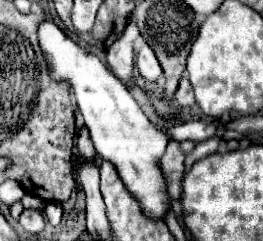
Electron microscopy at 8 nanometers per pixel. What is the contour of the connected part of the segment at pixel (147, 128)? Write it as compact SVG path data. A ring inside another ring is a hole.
M44 20L38 26L38 40L52 80L66 82L72 88L72 94L76 96L78 108L90 130L96 152L118 168L126 188L140 200L144 214L164 220L166 210L170 208L170 196L166 192L166 182L162 180L164 176L162 170L158 168L158 160L164 154L166 144L170 140L178 139L178 136L179 141L186 139L195 140L197 143L205 141L214 136L216 126L212 122L188 121L170 130L160 130L154 124L150 124L150 120L144 116L132 94L106 68L106 64L98 56L82 50L54 22Z

